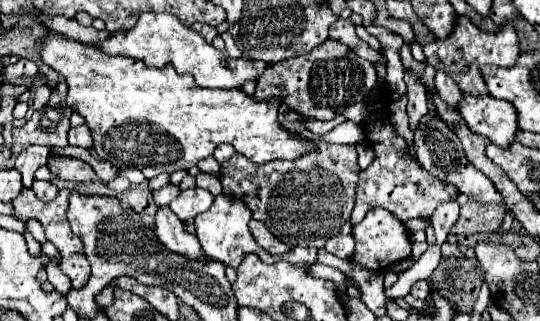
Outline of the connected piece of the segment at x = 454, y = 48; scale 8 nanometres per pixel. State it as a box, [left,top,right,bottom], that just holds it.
[423,16,521,98]

